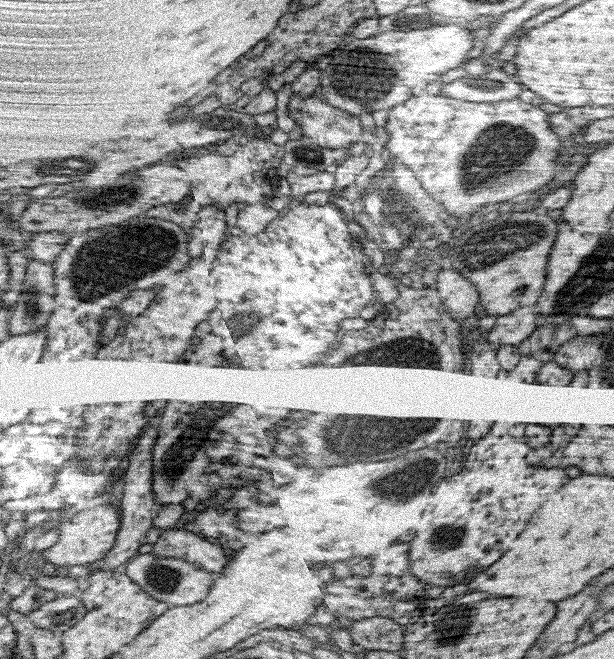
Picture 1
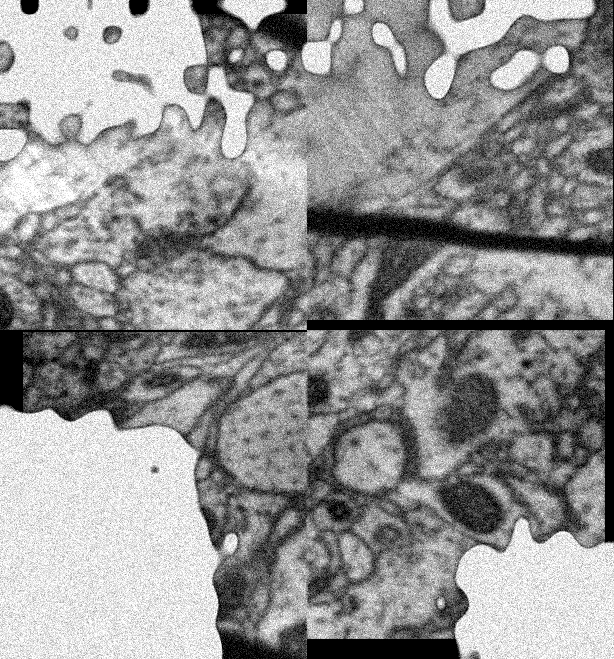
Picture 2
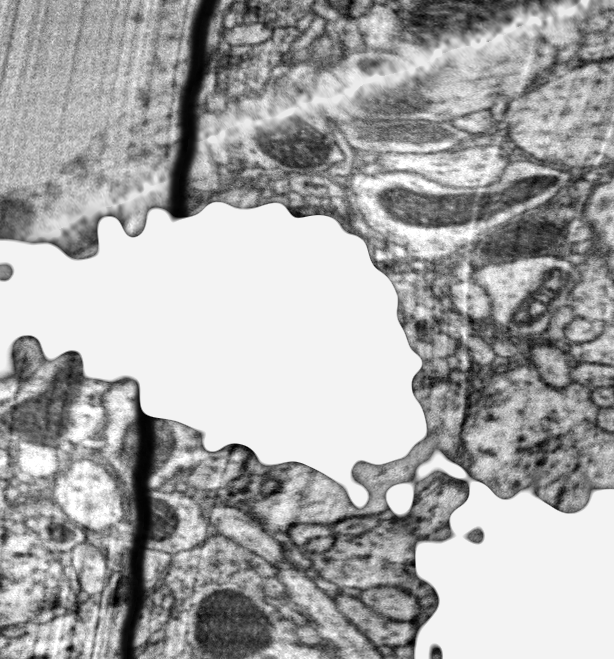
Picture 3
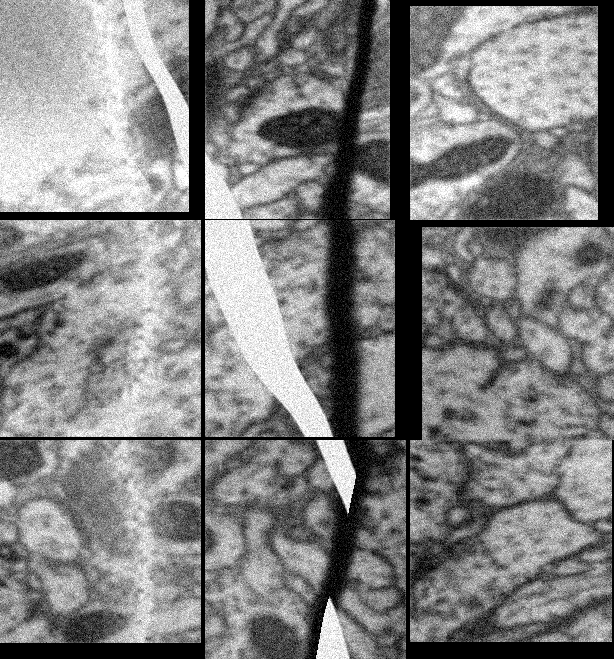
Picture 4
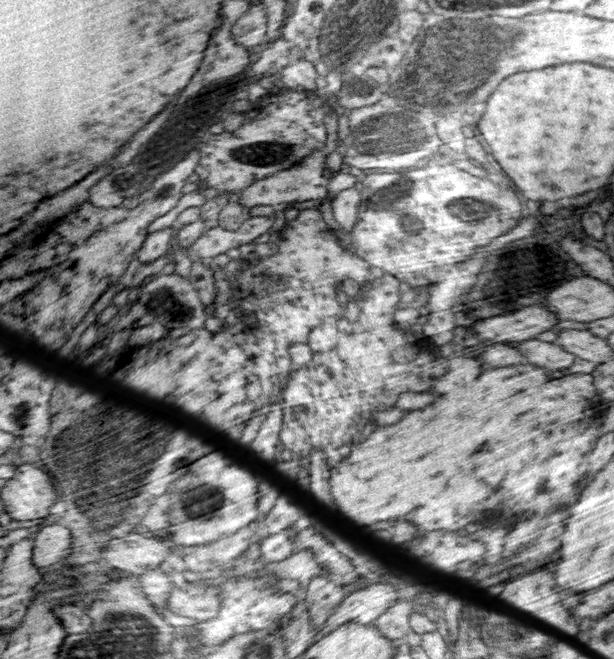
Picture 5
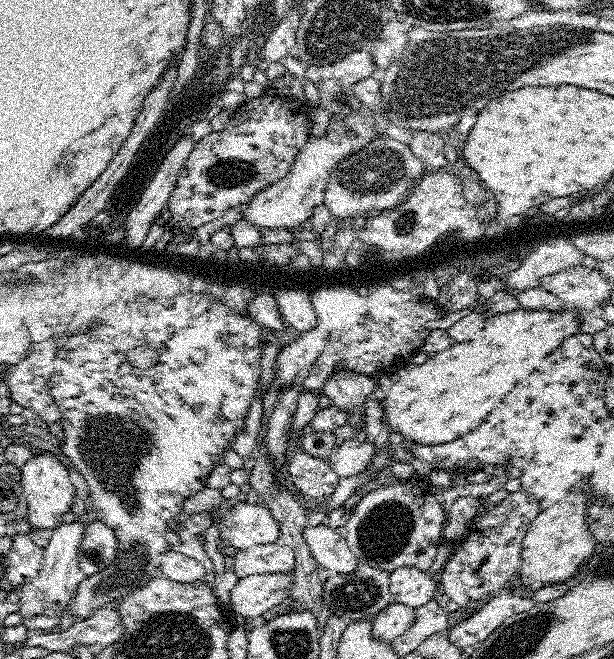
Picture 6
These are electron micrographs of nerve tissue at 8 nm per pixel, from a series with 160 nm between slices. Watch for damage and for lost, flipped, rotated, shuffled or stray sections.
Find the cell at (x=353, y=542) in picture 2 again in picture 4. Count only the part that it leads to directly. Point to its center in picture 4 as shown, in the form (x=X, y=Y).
(x=65, y=586)

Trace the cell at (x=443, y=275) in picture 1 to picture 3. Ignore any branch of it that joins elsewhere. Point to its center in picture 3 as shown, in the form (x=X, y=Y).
(x=470, y=299)

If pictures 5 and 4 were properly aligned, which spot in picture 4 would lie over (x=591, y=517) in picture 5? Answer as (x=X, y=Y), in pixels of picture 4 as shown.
(x=595, y=457)

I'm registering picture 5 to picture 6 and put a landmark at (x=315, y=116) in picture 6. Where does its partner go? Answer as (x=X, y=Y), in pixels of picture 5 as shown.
(x=329, y=99)

